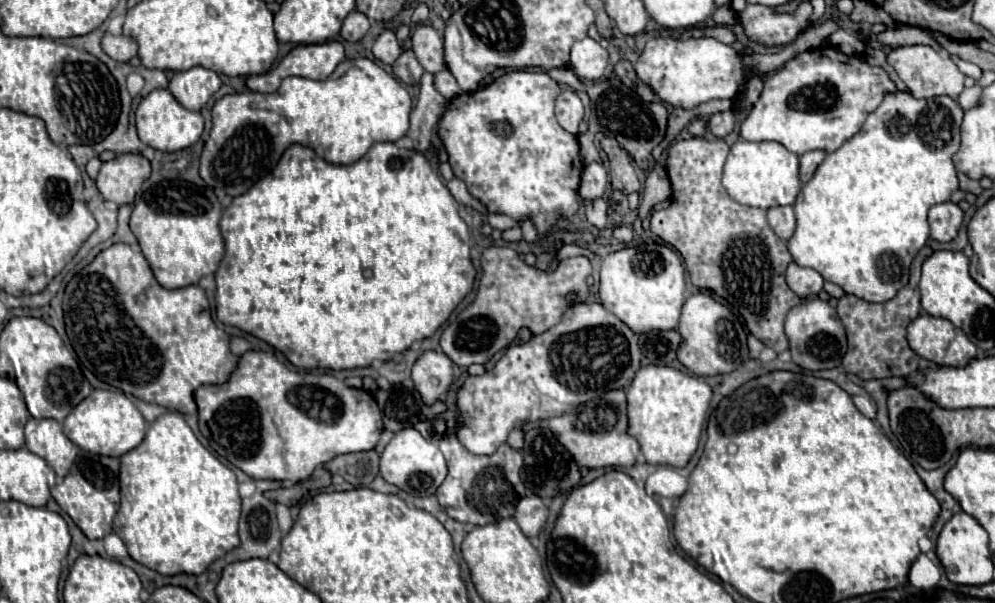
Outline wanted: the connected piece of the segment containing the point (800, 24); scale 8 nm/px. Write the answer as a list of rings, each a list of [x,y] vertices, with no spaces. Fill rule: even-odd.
[[[803,1],[795,13],[775,13],[771,7],[763,5],[747,5],[743,13],[739,13],[739,23],[745,33],[763,45],[781,45],[791,43],[799,33],[811,27],[813,7]]]

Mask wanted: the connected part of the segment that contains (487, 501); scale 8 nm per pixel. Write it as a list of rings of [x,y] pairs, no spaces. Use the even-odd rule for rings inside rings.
[[[455,423],[451,435],[443,437],[439,449],[447,459],[447,479],[437,489],[437,499],[445,513],[459,523],[471,525],[489,525],[497,523],[503,517],[513,517],[515,507],[521,497],[525,497],[525,485],[519,477],[519,469],[523,465],[523,453],[503,443],[493,455],[473,455],[467,451],[457,439],[461,423]]]

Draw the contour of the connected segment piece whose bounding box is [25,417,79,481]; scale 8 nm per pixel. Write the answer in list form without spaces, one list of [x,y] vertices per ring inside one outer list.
[[[31,417],[25,425],[25,445],[53,467],[59,481],[69,473],[79,453],[79,447],[63,435],[61,425],[53,419],[37,421]]]

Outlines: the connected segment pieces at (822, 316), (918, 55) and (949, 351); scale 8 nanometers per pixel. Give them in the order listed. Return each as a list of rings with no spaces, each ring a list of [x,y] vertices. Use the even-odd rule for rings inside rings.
[[[813,297],[807,303],[801,303],[787,313],[785,335],[789,337],[793,363],[809,371],[823,371],[823,369],[839,367],[847,351],[845,327],[841,325],[841,319],[837,317],[835,309],[827,301],[821,301],[819,297]]]
[[[915,45],[915,47],[899,47],[893,49],[887,55],[889,65],[897,71],[899,79],[909,87],[909,93],[915,99],[929,99],[929,97],[939,97],[939,95],[947,95],[953,101],[959,99],[961,91],[963,91],[963,81],[965,75],[959,71],[959,67],[955,65],[955,61],[949,57],[949,53],[937,51],[929,45]]]
[[[927,313],[909,323],[907,341],[919,357],[941,367],[965,367],[977,355],[977,347],[951,321]]]

